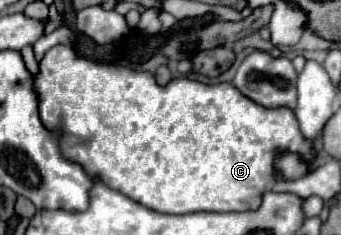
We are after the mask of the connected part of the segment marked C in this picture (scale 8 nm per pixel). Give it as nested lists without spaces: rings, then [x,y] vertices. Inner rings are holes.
[[[56,45],[52,47],[42,61],[38,63],[38,75],[34,75],[34,93],[38,97],[38,115],[42,125],[48,131],[54,131],[56,135],[60,135],[60,151],[62,155],[72,161],[78,163],[92,179],[100,179],[104,185],[108,185],[114,191],[124,193],[126,197],[130,197],[132,201],[158,211],[158,213],[168,213],[168,215],[184,215],[184,213],[196,213],[196,211],[218,211],[218,213],[228,213],[228,211],[248,211],[248,209],[256,209],[260,205],[262,193],[266,191],[266,185],[272,179],[278,179],[272,167],[272,157],[274,157],[274,149],[282,149],[282,151],[292,151],[292,153],[300,153],[304,159],[314,161],[316,153],[322,149],[320,139],[308,141],[300,135],[296,117],[290,109],[266,109],[260,107],[256,103],[252,103],[250,99],[244,99],[244,95],[240,95],[240,91],[236,91],[236,87],[232,87],[230,83],[218,83],[218,85],[204,85],[198,81],[192,81],[188,77],[178,77],[172,79],[168,85],[158,85],[156,77],[148,71],[136,71],[130,67],[120,67],[120,65],[102,65],[102,63],[94,63],[86,57],[80,57],[74,53],[72,47],[66,45]]]

